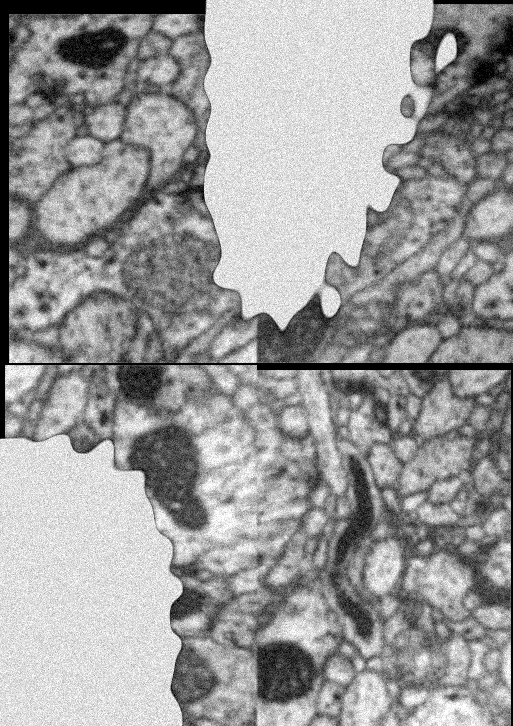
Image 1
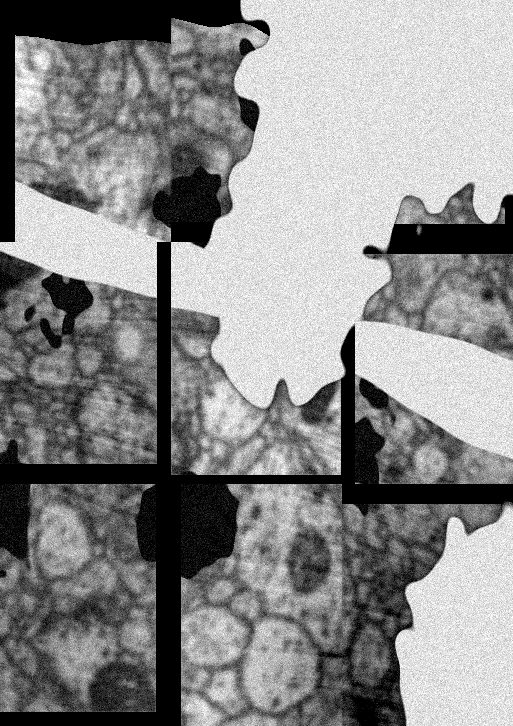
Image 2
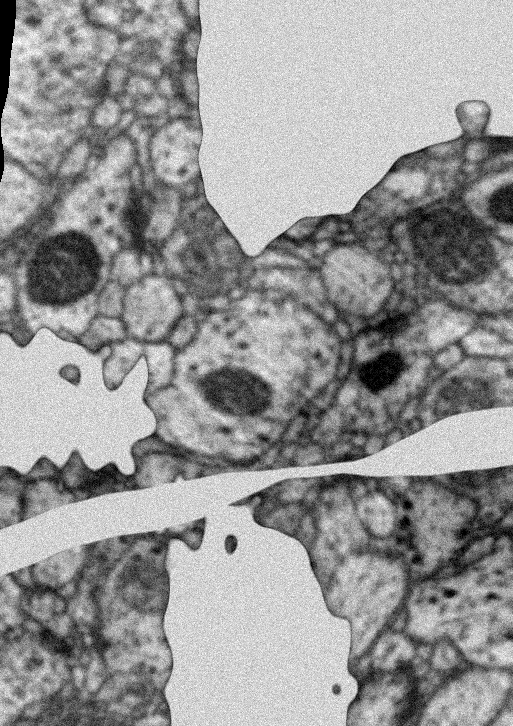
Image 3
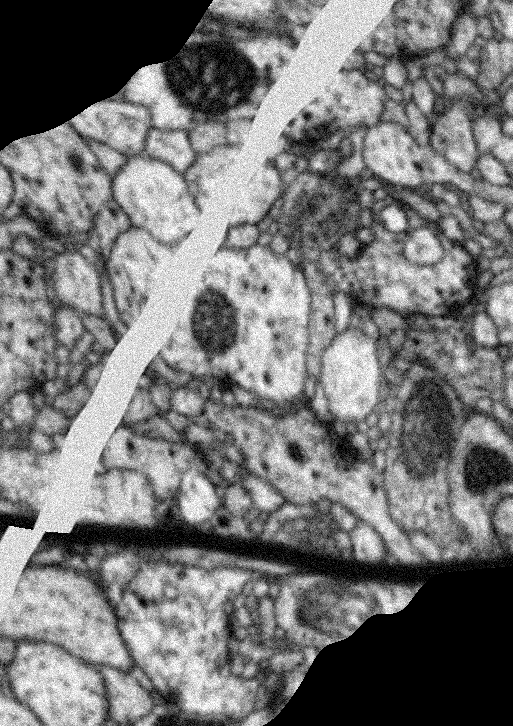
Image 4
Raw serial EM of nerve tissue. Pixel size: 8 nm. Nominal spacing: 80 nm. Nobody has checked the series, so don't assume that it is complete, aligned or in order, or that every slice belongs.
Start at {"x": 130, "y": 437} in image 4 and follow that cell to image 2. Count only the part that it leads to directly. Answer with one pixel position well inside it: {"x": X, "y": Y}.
{"x": 407, "y": 513}

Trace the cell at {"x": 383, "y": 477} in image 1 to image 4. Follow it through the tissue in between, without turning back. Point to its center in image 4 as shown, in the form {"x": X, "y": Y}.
{"x": 489, "y": 138}

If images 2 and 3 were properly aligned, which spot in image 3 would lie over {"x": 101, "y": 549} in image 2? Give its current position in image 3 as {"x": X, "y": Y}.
{"x": 189, "y": 196}

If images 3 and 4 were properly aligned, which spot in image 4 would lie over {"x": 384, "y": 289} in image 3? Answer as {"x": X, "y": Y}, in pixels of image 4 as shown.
{"x": 358, "y": 410}

